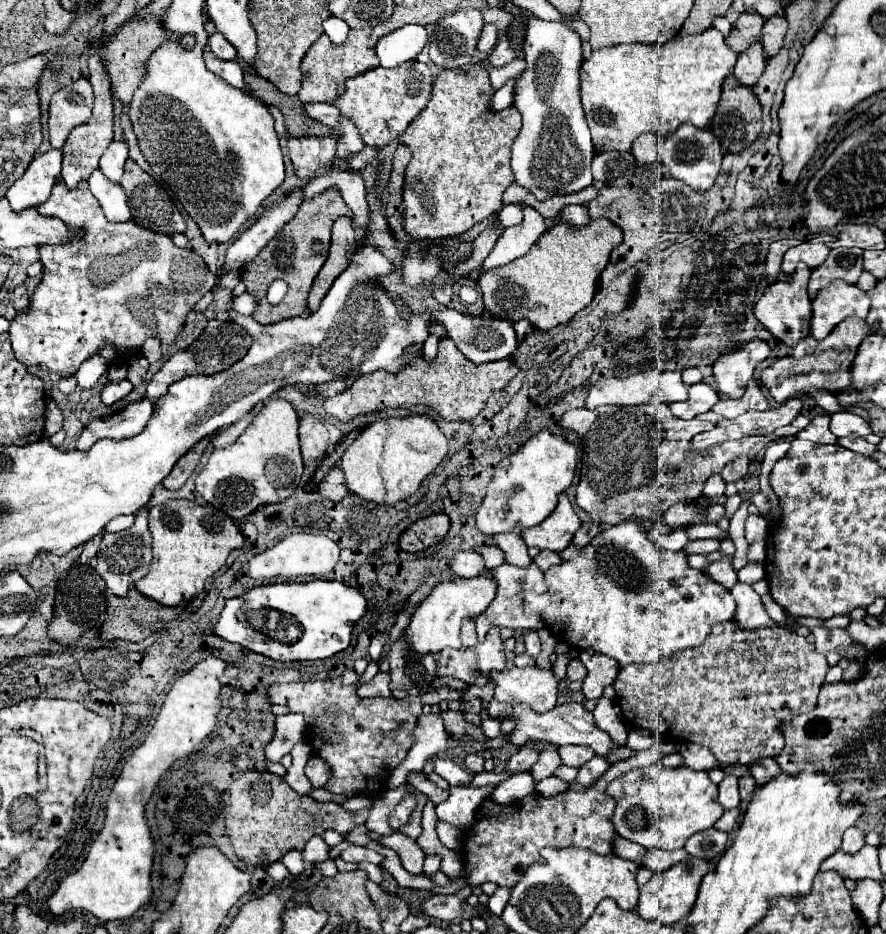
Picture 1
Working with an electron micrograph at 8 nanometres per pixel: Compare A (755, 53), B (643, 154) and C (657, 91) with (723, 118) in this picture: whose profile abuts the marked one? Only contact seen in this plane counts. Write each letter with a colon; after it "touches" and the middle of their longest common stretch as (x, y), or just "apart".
A: touches (739, 81)
B: apart
C: touches (719, 99)

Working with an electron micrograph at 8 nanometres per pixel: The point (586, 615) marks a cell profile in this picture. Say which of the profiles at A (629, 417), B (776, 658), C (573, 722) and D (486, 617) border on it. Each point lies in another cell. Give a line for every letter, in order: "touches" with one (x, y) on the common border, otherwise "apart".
A: touches (625, 521)
B: touches (681, 651)
C: apart
D: touches (540, 617)

